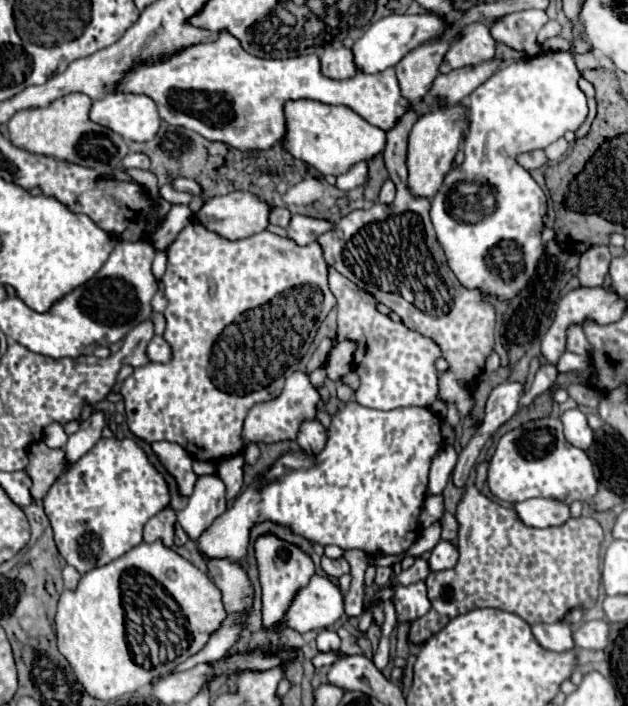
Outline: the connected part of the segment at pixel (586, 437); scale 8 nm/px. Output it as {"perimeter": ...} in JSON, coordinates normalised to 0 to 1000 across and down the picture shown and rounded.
{"perimeter":[[[914,578],[914,581],[901,581],[892,592],[898,598],[901,623],[924,637],[936,637],[936,632],[946,623],[946,615],[943,615],[943,606],[933,598],[933,589],[920,578]]]}

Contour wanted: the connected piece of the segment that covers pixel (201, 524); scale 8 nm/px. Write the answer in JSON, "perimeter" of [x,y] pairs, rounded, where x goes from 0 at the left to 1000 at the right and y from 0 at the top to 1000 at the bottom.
{"perimeter":[[[344,671],[315,674],[299,717],[280,728],[287,745],[312,768],[315,759],[360,722],[360,688]]]}

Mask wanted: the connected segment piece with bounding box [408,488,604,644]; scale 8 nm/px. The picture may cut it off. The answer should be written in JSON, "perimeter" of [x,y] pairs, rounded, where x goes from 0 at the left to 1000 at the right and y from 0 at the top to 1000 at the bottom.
{"perimeter":[[[742,691],[739,705],[726,722],[726,737],[732,742],[729,799],[720,807],[691,810],[678,819],[682,847],[688,861],[682,864],[678,873],[653,881],[650,892],[653,912],[675,912],[685,901],[701,895],[717,878],[758,861],[793,861],[803,867],[815,867],[834,875],[844,887],[850,887],[857,881],[885,884],[914,858],[927,858],[933,864],[949,856],[955,836],[955,771],[962,754],[946,734],[920,731],[920,734],[904,734],[895,745],[847,748],[825,734],[822,722],[787,714],[783,708],[768,703],[758,691]]]}

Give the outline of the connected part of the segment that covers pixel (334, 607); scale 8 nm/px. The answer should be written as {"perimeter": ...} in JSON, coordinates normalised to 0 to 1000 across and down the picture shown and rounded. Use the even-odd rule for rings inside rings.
{"perimeter":[[[497,816],[494,824],[465,847],[449,887],[475,895],[529,887],[548,870],[545,839],[522,819]]]}

